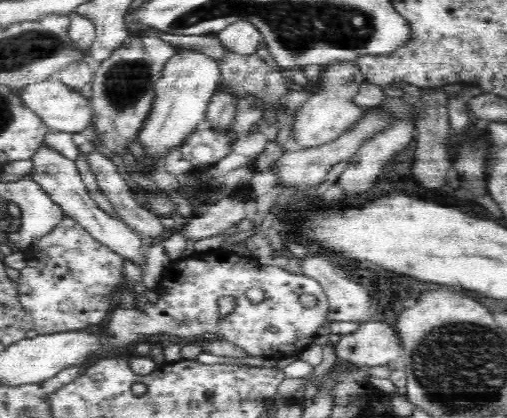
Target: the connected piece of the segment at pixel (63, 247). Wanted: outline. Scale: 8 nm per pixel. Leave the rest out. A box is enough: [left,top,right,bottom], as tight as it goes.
[18,216,127,335]

